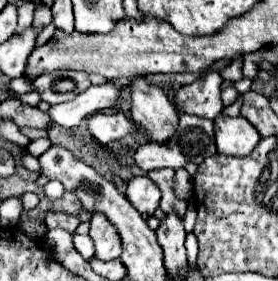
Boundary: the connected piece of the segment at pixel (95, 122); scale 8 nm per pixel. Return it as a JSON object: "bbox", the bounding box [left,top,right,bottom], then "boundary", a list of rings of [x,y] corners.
{"bbox":[87,111,135,145],"boundary":[[[120,111],[113,114],[98,114],[94,115],[94,119],[89,120],[87,129],[93,135],[93,139],[97,139],[103,145],[107,145],[109,141],[117,141],[135,129],[135,125]]]}

